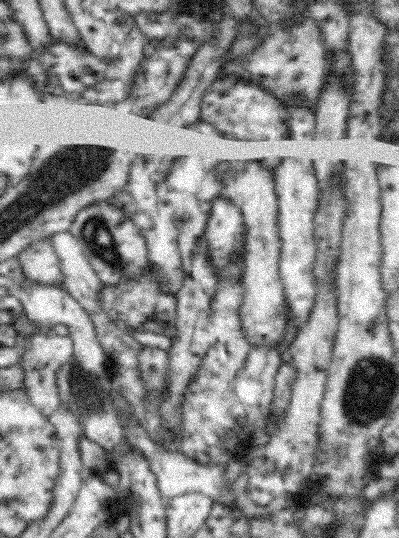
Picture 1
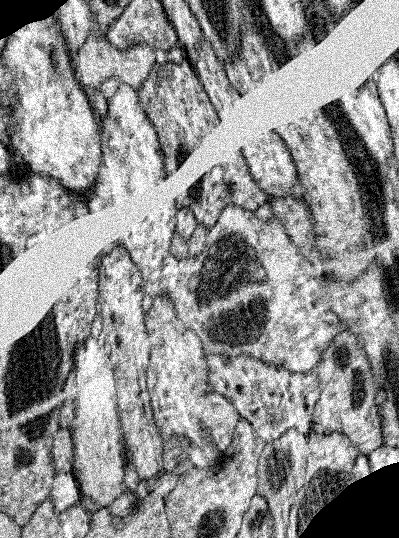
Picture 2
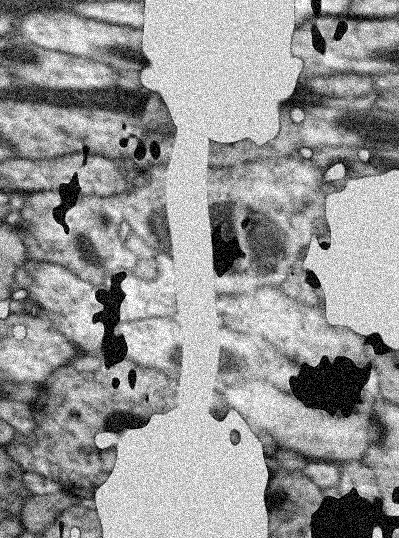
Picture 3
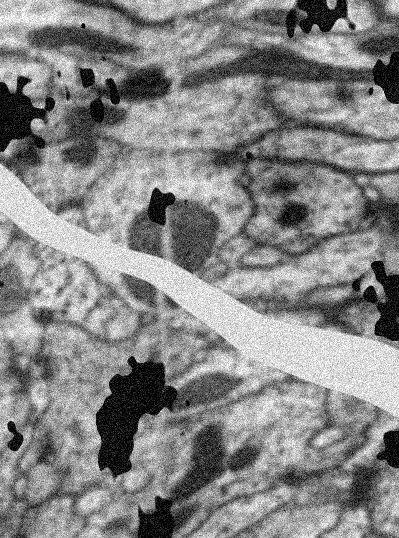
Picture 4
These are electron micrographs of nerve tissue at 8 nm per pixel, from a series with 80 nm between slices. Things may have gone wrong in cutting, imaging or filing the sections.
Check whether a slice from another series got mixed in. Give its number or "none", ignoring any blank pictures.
1

